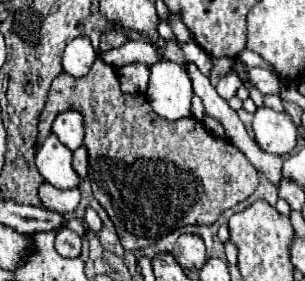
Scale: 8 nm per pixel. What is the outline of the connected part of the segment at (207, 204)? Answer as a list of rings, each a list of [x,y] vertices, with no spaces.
[[[114,27],[106,29],[104,35],[100,37],[100,51],[98,51],[96,63],[92,65],[88,75],[76,79],[76,77],[70,77],[68,73],[60,73],[52,81],[48,103],[44,105],[44,111],[40,113],[36,149],[50,135],[52,121],[56,119],[58,113],[64,113],[70,109],[80,111],[80,115],[84,117],[84,129],[86,129],[84,147],[88,149],[88,155],[90,155],[88,179],[92,183],[94,197],[106,209],[108,217],[114,221],[116,233],[124,249],[138,251],[148,245],[154,245],[154,241],[166,237],[178,227],[212,225],[222,211],[244,201],[258,187],[258,171],[252,167],[252,163],[248,163],[248,159],[244,159],[242,151],[236,151],[236,147],[232,147],[232,143],[228,143],[226,139],[220,139],[208,133],[206,127],[194,117],[180,119],[180,121],[166,121],[152,111],[144,95],[122,95],[118,77],[114,77],[114,67],[104,63],[102,53],[114,47],[120,47],[126,41],[128,41],[128,35],[124,35],[124,31]]]

